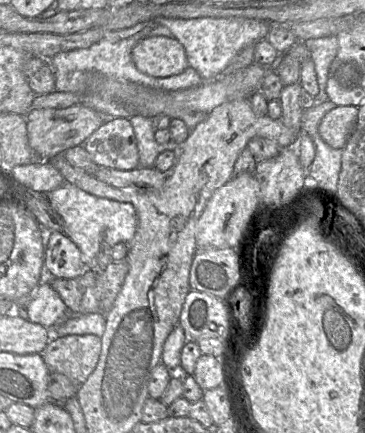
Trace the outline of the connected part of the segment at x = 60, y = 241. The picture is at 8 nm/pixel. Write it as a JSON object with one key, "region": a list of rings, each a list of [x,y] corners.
{"region":[[[46,232],[44,266],[56,278],[73,279],[82,275],[86,266],[76,244],[63,232]]]}

